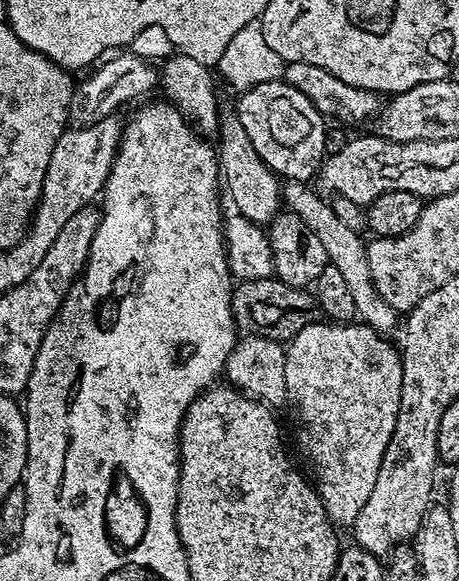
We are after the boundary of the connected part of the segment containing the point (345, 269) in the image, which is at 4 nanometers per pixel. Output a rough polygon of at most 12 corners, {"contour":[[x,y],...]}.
{"contour":[[286,181],[283,202],[323,243],[351,288],[360,321],[398,329],[399,312],[371,280],[367,242],[309,182]]}

